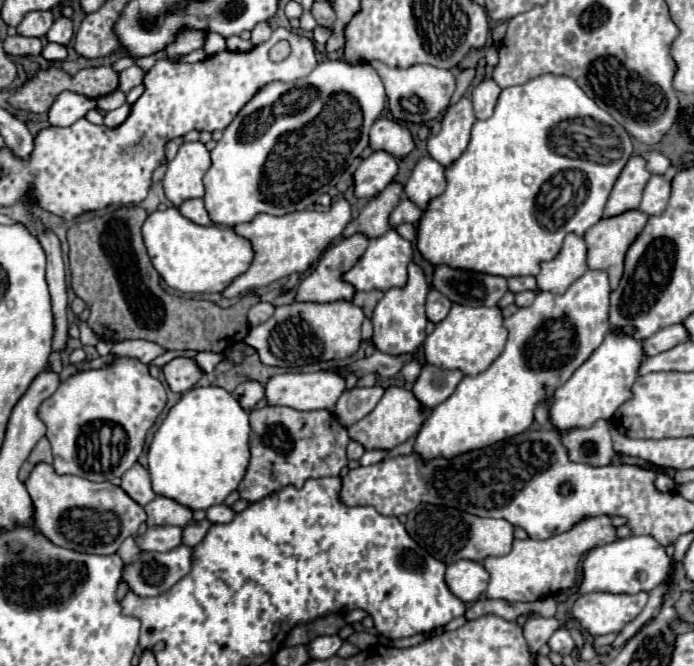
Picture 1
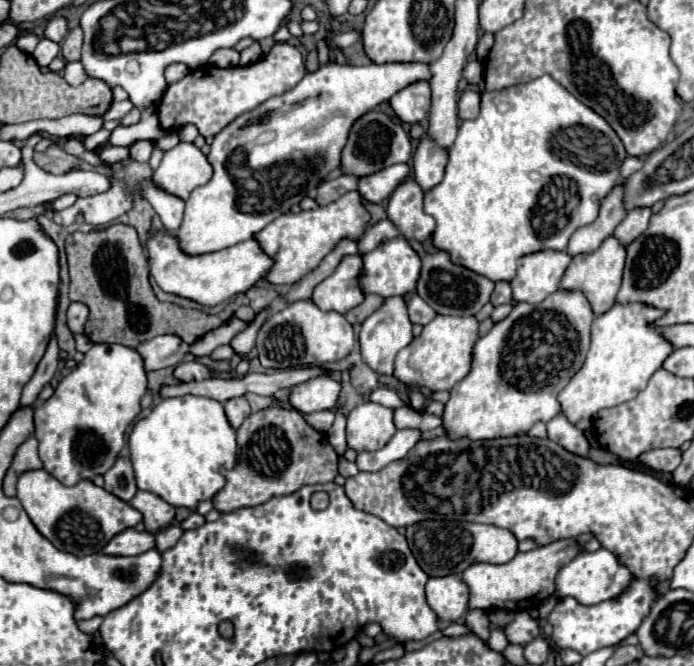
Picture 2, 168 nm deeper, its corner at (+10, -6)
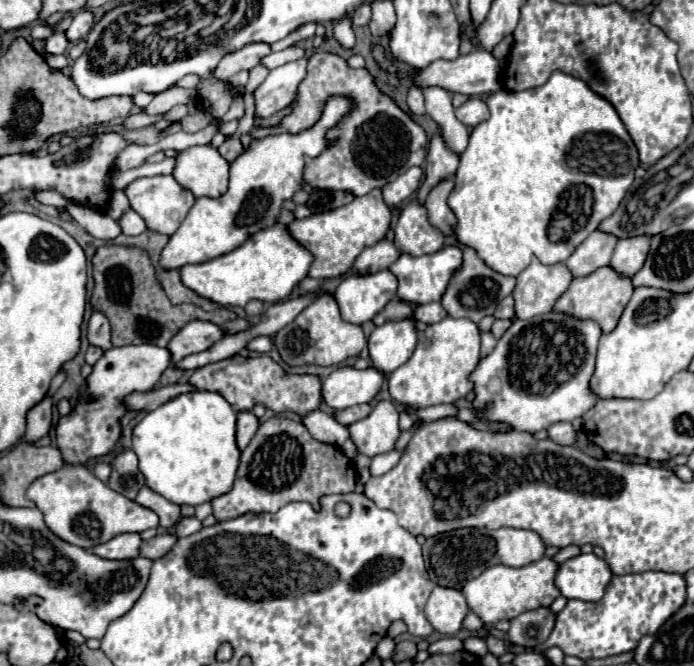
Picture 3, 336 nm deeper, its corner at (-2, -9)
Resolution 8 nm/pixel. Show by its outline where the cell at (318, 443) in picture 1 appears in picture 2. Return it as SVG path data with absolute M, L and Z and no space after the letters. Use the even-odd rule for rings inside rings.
M264 408L256 414L250 414L242 426L236 430L238 440L238 462L232 472L226 476L226 486L214 496L214 508L220 512L234 512L246 506L258 506L268 502L272 496L286 496L296 492L306 484L332 482L338 474L338 454L334 446L328 442L326 434L316 432L300 412L292 408Z

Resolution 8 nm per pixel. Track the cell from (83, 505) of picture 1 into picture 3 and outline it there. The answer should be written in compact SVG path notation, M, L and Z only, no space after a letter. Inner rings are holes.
M66 465L60 471L54 471L52 475L36 479L28 487L26 495L42 511L44 521L54 535L84 549L92 549L100 543L106 543L108 539L120 533L140 533L150 527L158 527L158 515L154 511L112 491L84 465Z

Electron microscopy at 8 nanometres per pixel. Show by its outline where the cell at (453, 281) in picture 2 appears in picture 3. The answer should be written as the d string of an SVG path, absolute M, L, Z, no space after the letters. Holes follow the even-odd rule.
M462 247L464 251L464 267L460 271L456 271L456 275L452 277L452 283L448 285L444 297L442 297L442 307L446 309L446 313L450 317L466 317L474 323L478 323L482 317L492 315L492 311L496 309L496 305L500 303L500 299L504 299L506 295L512 293L514 285L516 285L516 277L506 277L496 273L494 269L490 269L472 247Z

